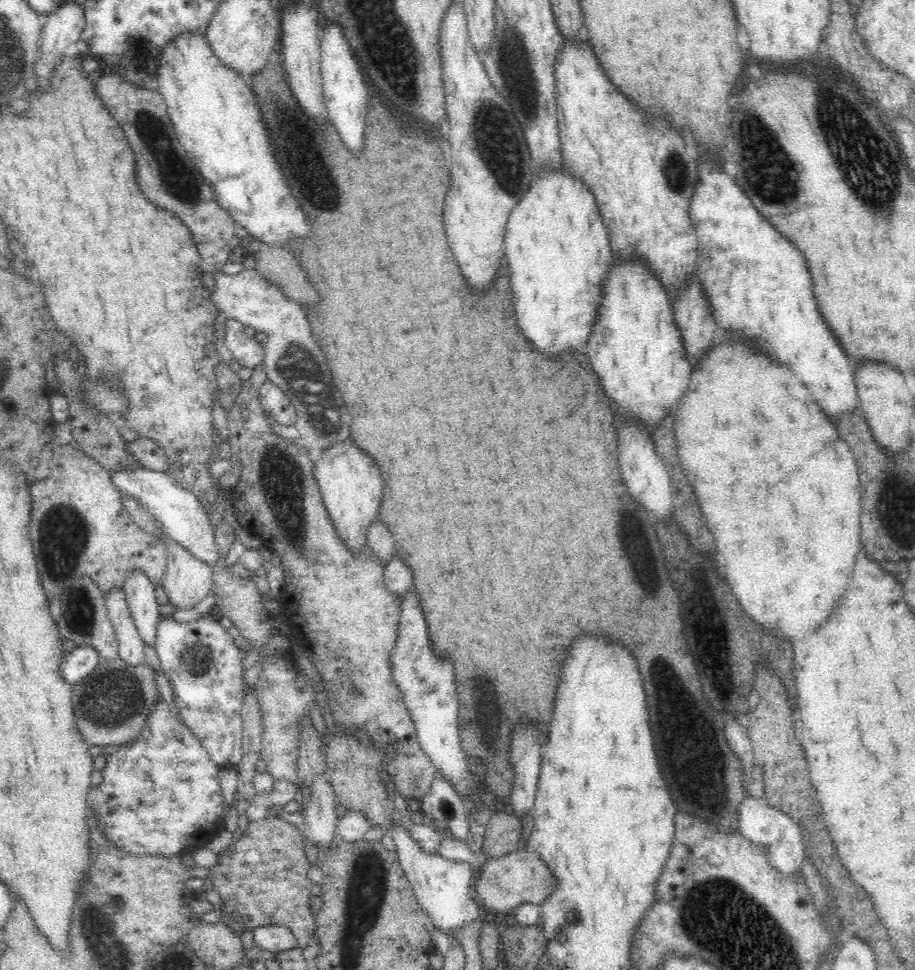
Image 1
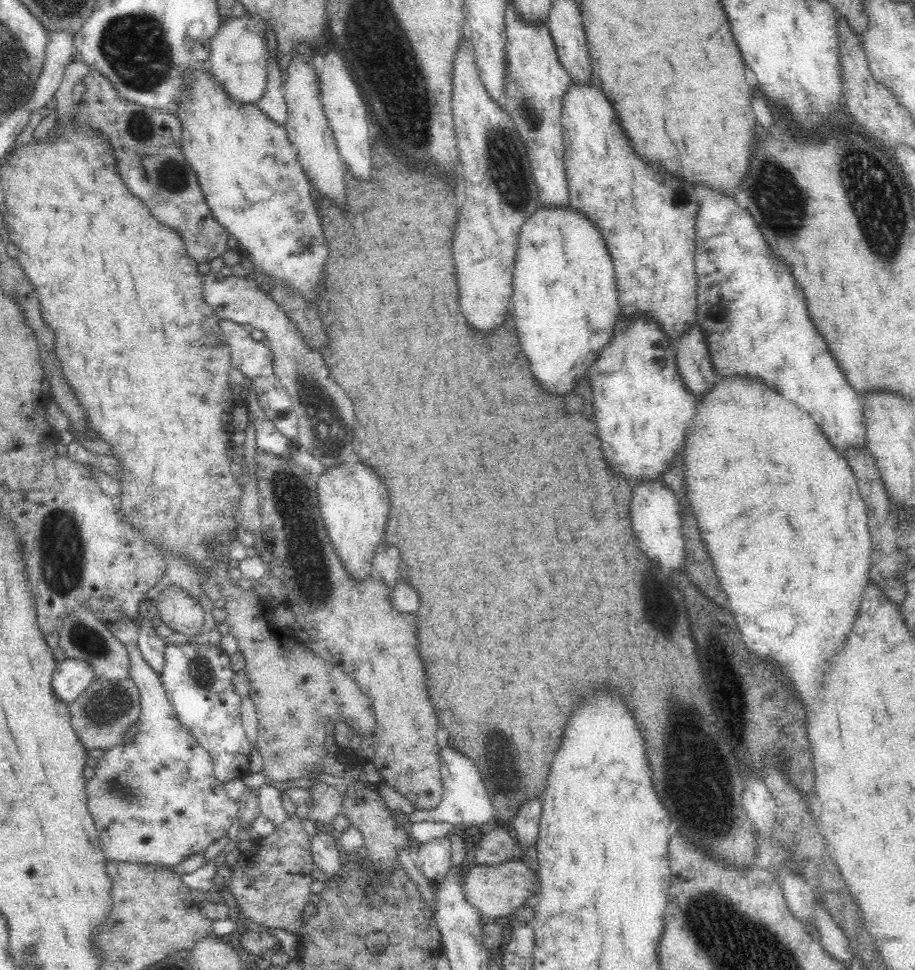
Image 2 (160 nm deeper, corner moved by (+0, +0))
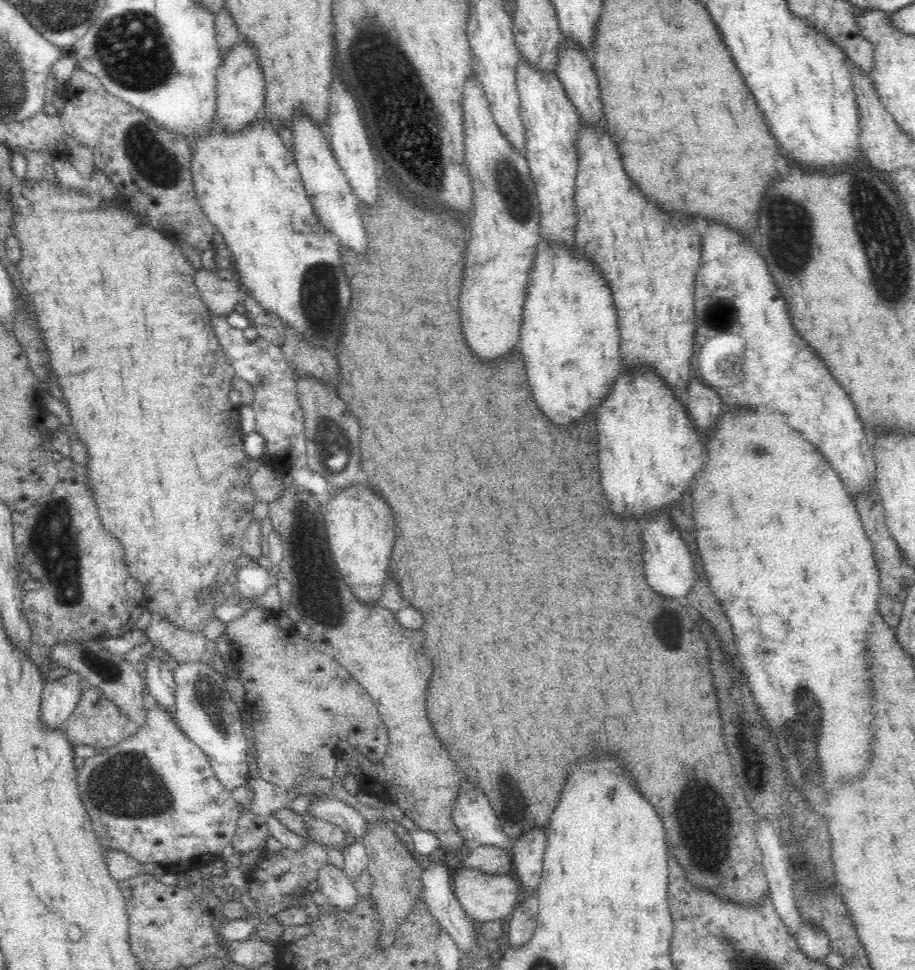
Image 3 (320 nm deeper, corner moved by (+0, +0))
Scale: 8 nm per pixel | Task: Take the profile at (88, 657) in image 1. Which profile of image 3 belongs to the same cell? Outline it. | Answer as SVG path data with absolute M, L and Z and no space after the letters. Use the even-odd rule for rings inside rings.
M70 672L60 680L48 681L41 693L42 725L46 729L66 730L66 721L85 694L84 680L78 673Z

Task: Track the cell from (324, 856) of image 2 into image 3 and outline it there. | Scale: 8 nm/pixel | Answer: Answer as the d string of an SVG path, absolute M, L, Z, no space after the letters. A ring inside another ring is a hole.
M331 862L320 867L317 876L318 890L324 894L326 902L343 912L357 910L359 897L354 884L346 877L346 873Z

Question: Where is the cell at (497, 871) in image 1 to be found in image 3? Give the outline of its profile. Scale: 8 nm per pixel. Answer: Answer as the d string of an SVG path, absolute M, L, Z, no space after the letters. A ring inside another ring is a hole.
M457 864L452 874L451 884L463 912L474 922L504 920L507 915L511 915L522 897L520 881L515 874L511 873L490 875L476 869L466 869Z

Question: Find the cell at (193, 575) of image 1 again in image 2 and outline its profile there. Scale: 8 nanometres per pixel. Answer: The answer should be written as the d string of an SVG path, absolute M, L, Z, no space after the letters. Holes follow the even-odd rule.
M178 586L163 588L155 602L161 621L173 633L183 633L189 639L205 633L204 610L200 602L186 595Z

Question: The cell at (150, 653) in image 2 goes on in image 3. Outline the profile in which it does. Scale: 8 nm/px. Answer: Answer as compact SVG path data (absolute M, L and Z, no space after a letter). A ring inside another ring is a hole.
M160 658L150 660L146 666L145 686L148 688L149 697L161 710L170 715L175 722L176 713L176 683L170 668Z

